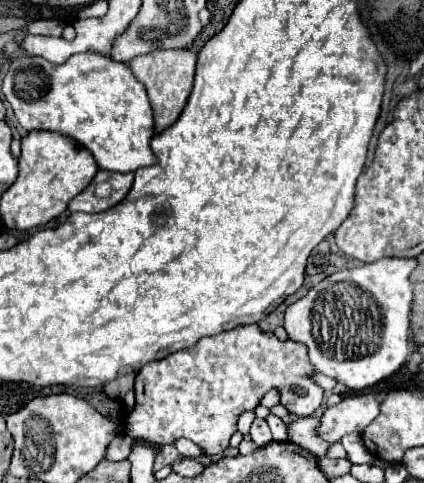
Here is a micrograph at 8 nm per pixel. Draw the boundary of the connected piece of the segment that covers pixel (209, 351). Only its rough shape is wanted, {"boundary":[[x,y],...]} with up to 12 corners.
{"boundary":[[259,325],[147,363],[127,435],[231,439],[231,405],[313,415],[307,347]]}

